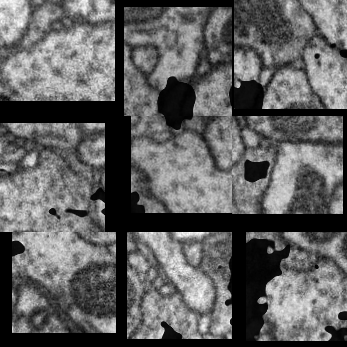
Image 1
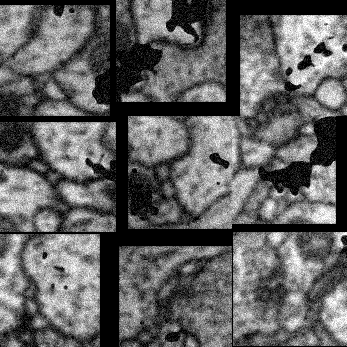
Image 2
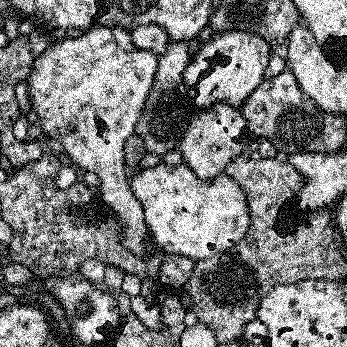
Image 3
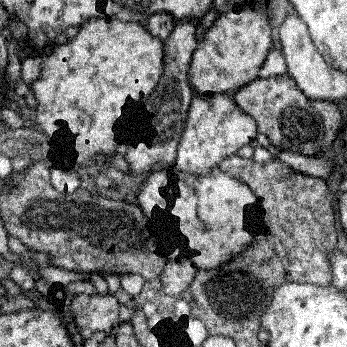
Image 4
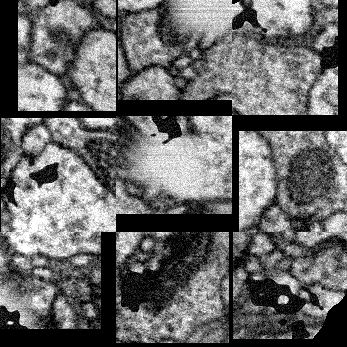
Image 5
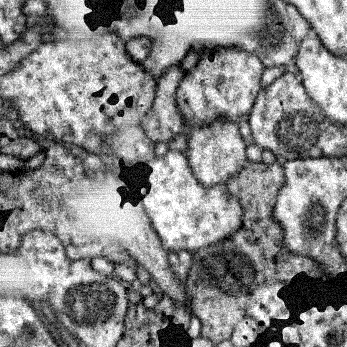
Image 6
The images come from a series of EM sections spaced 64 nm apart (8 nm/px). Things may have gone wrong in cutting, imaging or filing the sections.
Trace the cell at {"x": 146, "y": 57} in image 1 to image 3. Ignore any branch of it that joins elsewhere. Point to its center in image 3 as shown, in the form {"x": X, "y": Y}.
{"x": 152, "y": 37}

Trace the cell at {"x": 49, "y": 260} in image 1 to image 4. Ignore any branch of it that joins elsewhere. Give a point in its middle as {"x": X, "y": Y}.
{"x": 92, "y": 313}

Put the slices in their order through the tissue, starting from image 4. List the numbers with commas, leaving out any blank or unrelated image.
4, 5, 3, 2, 6, 1

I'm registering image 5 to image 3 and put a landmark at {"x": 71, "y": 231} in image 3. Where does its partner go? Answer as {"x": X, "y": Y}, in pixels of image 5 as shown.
{"x": 186, "y": 285}

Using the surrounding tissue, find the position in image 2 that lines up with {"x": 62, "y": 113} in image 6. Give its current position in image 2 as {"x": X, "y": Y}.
{"x": 129, "y": 306}

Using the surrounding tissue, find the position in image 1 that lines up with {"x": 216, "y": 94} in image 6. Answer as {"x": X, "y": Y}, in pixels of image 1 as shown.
{"x": 224, "y": 101}

